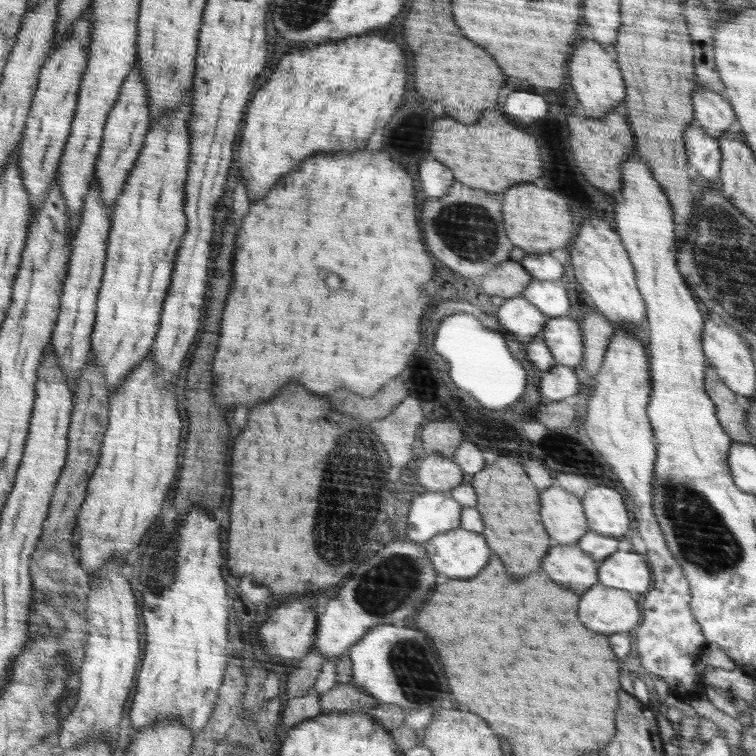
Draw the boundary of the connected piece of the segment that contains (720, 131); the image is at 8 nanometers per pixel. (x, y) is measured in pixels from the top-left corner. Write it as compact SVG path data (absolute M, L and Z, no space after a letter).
M696 88L694 94L696 122L704 132L717 140L723 138L736 119L734 106L724 96L705 88Z

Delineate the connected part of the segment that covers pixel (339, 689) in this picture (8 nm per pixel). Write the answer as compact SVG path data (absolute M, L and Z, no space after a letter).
M356 685L334 686L319 696L321 714L368 711L378 704L375 696Z

